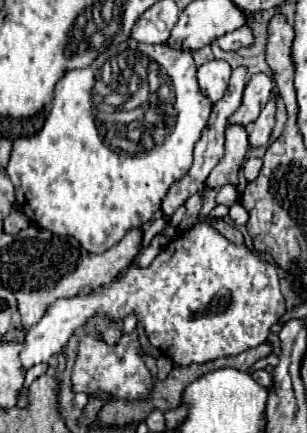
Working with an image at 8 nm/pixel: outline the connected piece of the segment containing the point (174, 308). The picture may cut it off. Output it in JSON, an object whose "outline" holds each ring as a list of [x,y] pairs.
{"outline":[[[195,223],[189,231],[181,233],[177,239],[167,243],[165,249],[153,259],[149,269],[131,267],[123,277],[115,279],[111,285],[91,291],[89,295],[55,301],[41,317],[41,321],[25,333],[25,347],[19,355],[23,369],[27,371],[35,363],[47,361],[51,356],[60,353],[71,333],[81,327],[91,315],[121,319],[127,317],[131,311],[143,323],[149,341],[155,347],[163,349],[175,365],[191,365],[207,363],[219,357],[239,355],[247,349],[265,343],[271,333],[271,325],[275,325],[285,313],[285,299],[279,289],[279,275],[275,265],[257,257],[247,245],[235,245],[227,241],[209,223]]]}

